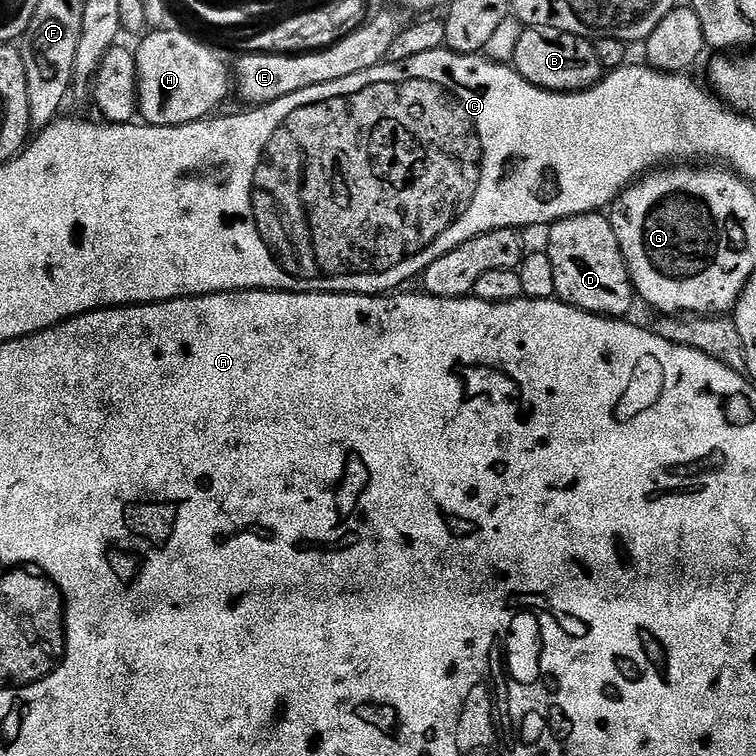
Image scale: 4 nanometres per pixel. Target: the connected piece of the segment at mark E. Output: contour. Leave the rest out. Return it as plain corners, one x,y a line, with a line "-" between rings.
396,12
369,15
359,28
317,52
297,52
290,56
277,52
241,55
241,60
234,64
235,87
238,92
240,88
241,98
248,103
245,105
259,106
278,102
278,98
286,98
286,94
298,94
298,90
306,90
306,86
322,86
325,82
338,82
338,78
350,78
350,74
362,74
362,70
370,70
385,63
386,50
390,50
402,27
401,13

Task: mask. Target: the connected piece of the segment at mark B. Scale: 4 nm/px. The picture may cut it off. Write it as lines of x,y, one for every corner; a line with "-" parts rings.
525,27
511,58
517,74
547,92
581,92
594,87
606,69
598,62
595,43
589,37
575,36
566,30

